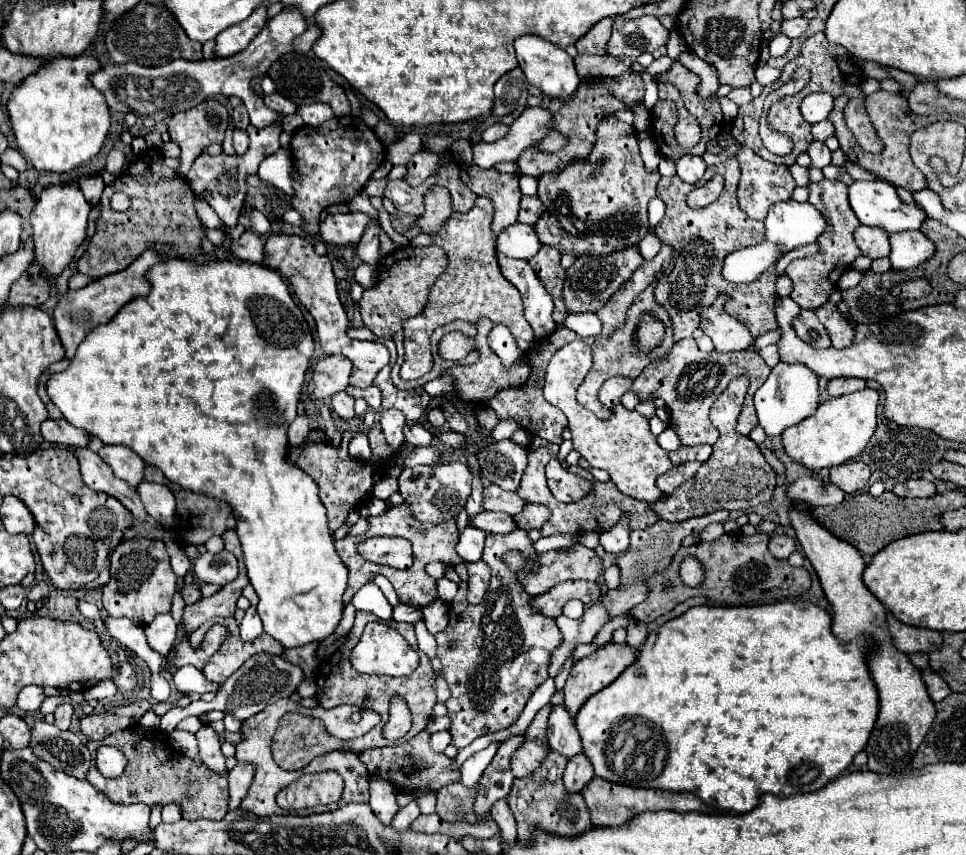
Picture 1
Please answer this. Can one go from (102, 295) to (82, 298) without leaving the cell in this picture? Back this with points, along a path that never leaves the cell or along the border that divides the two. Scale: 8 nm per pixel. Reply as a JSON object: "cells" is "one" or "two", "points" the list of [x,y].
{"cells":"one","points":[[91,304]]}

